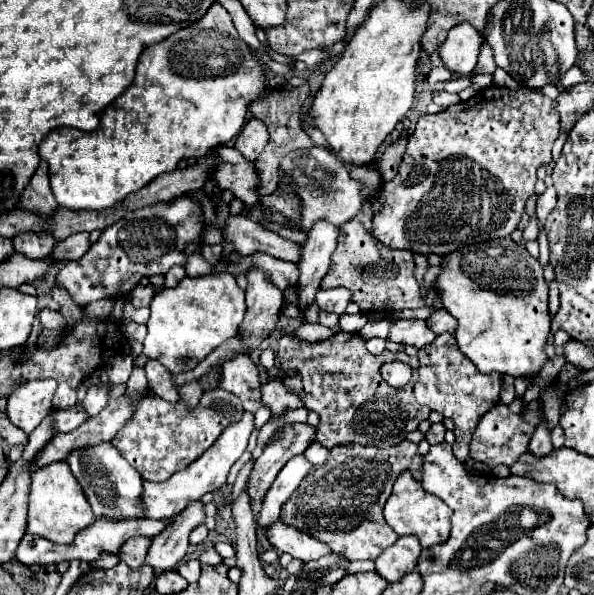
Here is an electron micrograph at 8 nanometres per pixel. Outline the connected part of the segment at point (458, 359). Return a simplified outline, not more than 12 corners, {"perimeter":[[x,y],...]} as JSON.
{"perimeter":[[454,337],[418,351],[416,401],[454,421],[466,463],[502,377],[480,373]]}

